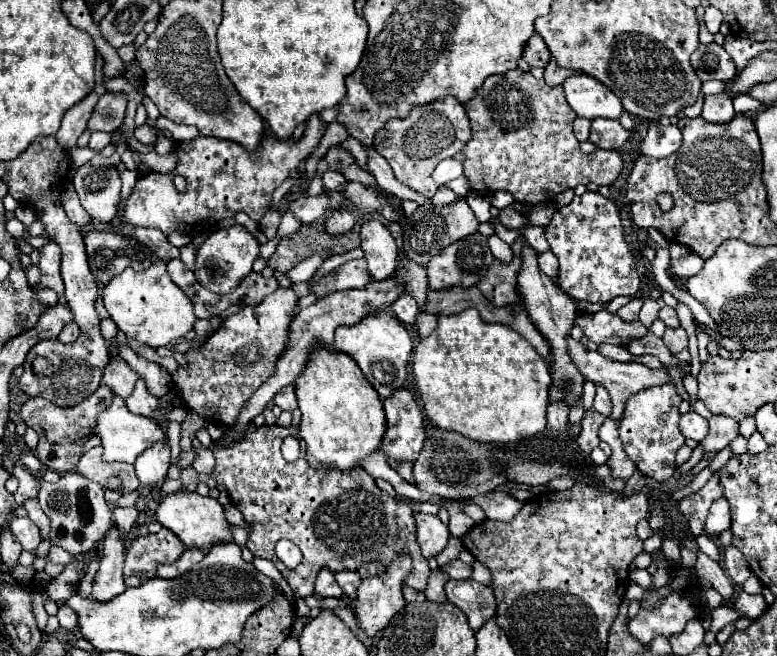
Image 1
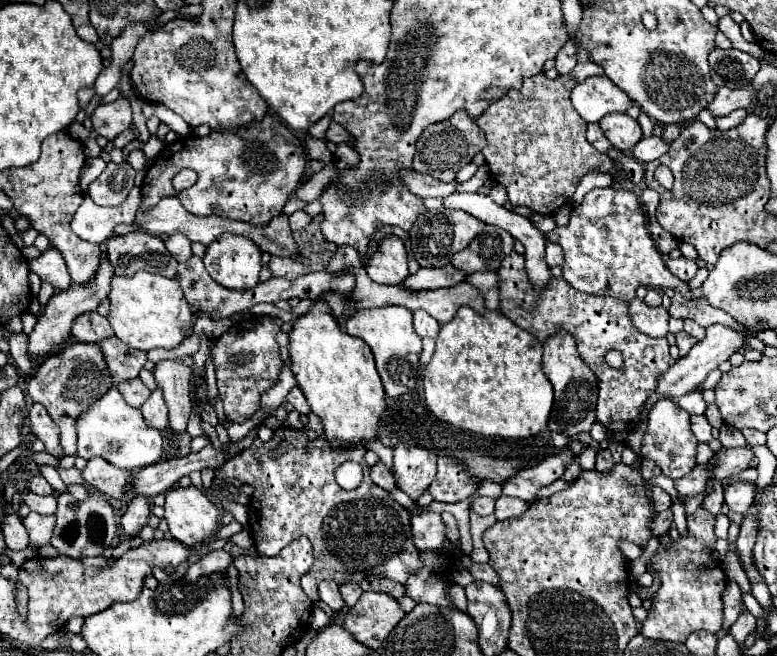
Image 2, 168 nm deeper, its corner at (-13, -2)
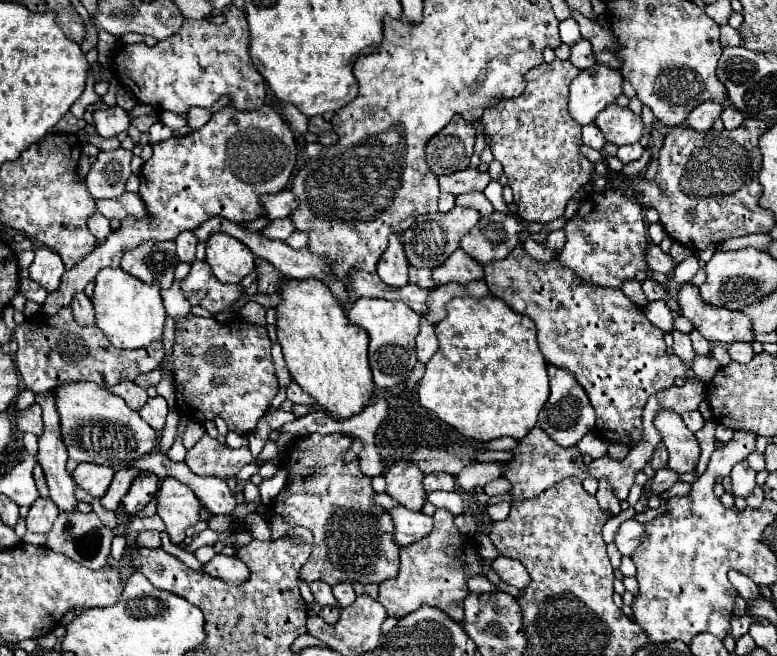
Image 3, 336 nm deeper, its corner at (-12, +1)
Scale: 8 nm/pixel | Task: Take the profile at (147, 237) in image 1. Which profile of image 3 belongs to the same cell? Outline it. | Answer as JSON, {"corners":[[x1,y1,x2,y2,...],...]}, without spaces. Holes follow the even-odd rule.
{"corners":[[183,232,177,236,175,244,177,244,177,256,181,262,193,262,195,260,195,246,197,246,197,238,191,236,191,232]]}

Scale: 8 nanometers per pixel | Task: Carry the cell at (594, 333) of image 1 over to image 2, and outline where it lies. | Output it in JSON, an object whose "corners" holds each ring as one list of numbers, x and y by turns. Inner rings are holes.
{"corners":[[512,251,510,255,506,255,506,259,502,259,502,267,498,271,500,275,500,311,512,319,518,327,526,329,528,333,532,333,540,343,550,337,558,327,564,327,566,331,570,331,576,337,576,345,580,351,580,357,584,359,584,363,596,373,598,377,598,405,596,405,596,419,608,429,628,429,634,419,638,419,640,407,646,403,646,399,650,397,650,393,656,389,656,379,660,373,664,373,670,367,670,353,668,353,668,341,662,339,652,339,644,333,640,333,630,317,628,317,628,303,620,301,620,299,606,299,606,297,596,297,596,295,582,295,580,291,574,291,574,287,570,287,564,279,553,277,544,291,542,297,538,297,532,291,532,285,528,281,528,275,524,271,524,255],[610,349,618,349,624,355,624,365,622,369,610,369,604,361,604,353]]}

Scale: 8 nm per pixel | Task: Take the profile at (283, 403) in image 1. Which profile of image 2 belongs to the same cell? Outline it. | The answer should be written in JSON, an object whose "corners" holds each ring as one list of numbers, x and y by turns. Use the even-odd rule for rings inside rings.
{"corners":[[294,387,294,389,288,393,286,401,288,401,298,413,304,413,304,415,310,413,310,407,308,407,308,403,306,403,306,397,304,397,304,393,302,393,298,387]]}

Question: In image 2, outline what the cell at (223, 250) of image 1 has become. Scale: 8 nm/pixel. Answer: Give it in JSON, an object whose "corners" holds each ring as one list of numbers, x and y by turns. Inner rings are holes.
{"corners":[[220,235,208,245,204,265,210,277,226,289,252,289,258,285,258,273,262,269,262,253,250,239,242,235]]}

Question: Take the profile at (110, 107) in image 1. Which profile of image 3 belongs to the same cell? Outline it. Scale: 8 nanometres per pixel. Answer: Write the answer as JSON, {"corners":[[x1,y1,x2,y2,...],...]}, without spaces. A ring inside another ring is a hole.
{"corners":[[111,106,111,108,105,108,105,110,95,110,93,112,95,116,95,128,97,128,97,134,103,136,103,138,113,138,113,136,119,136,121,132,125,132,131,124,127,112,119,106]]}

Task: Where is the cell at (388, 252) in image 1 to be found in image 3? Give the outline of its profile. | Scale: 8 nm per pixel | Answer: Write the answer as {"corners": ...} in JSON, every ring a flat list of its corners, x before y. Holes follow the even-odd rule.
{"corners":[[391,234,389,248,385,250,385,254,381,256,377,264,377,274,385,284,397,288,407,284,407,270,409,270,409,262,403,250,403,244,397,238,397,234]]}

